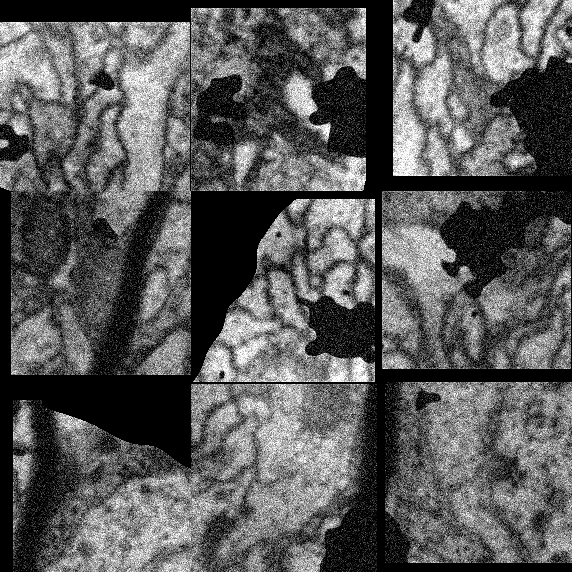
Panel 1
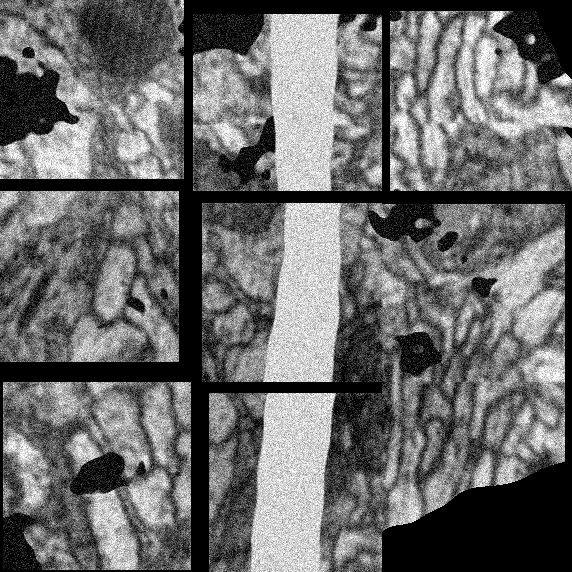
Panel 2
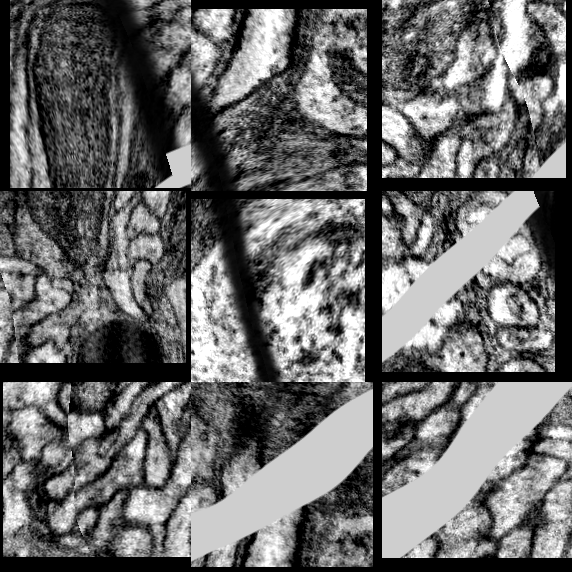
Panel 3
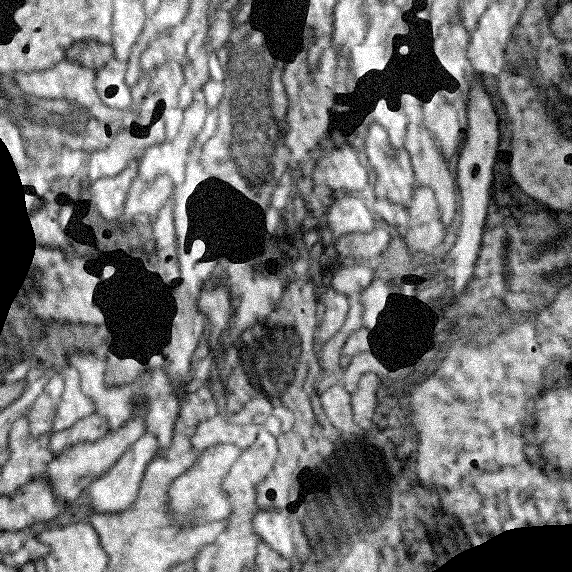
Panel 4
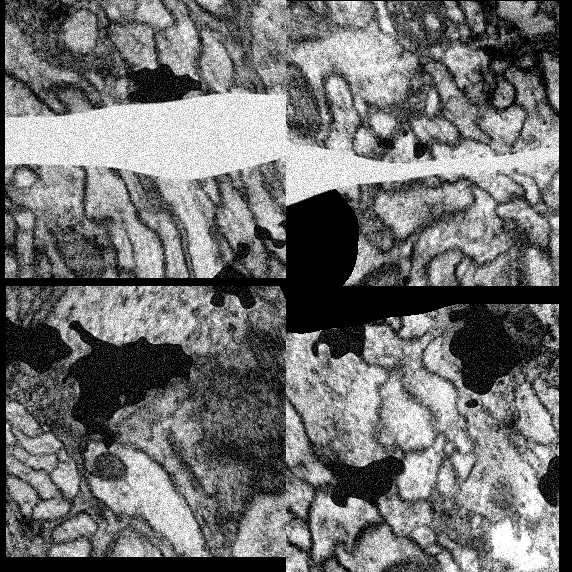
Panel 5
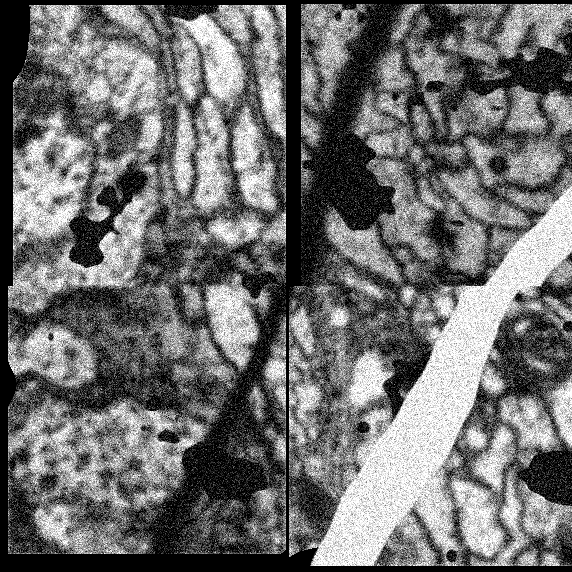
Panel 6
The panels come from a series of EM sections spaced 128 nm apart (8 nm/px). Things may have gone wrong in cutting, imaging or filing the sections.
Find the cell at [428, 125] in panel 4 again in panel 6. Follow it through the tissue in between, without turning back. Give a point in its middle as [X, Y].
[186, 136]

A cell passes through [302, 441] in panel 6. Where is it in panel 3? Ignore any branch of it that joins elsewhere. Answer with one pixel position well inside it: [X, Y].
[137, 281]

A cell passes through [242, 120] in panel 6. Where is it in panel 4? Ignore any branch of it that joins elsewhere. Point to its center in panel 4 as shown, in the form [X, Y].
[393, 175]

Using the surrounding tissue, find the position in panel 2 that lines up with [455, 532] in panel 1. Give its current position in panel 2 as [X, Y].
[60, 247]

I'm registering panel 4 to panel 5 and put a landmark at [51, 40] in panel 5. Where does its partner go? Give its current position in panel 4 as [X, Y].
[325, 179]

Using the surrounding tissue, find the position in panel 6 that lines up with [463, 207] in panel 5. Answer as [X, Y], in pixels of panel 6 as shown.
[493, 153]

